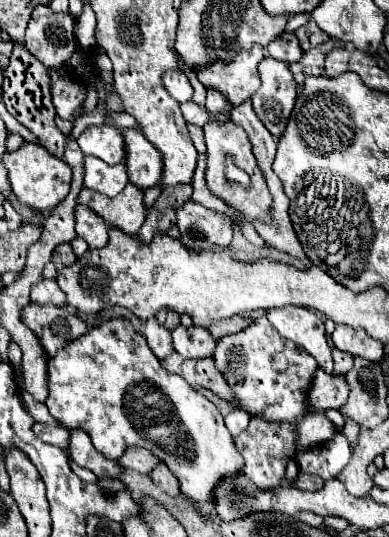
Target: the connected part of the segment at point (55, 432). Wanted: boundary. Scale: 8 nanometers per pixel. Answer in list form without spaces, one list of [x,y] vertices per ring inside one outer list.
[[[36,422],[34,424],[34,432],[38,434],[40,440],[44,442],[50,442],[54,446],[68,446],[68,436],[70,436],[70,430],[66,426],[46,426],[46,424],[40,424]]]

